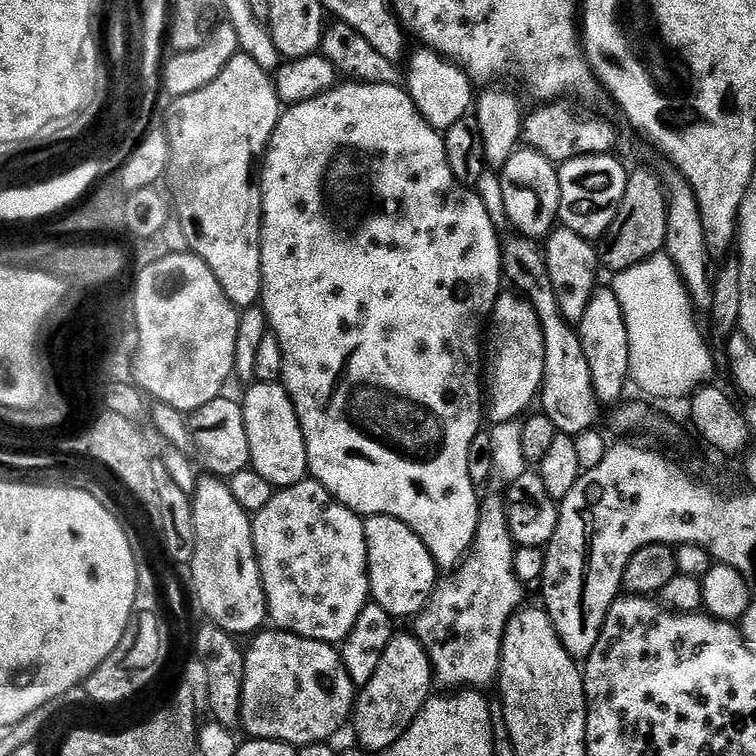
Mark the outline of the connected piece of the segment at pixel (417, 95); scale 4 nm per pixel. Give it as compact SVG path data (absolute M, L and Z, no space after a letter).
M420 46L420 49L409 55L408 60L408 84L406 91L408 97L414 102L414 106L426 118L426 122L437 132L443 134L448 128L469 115L474 108L474 92L472 94L473 81L467 71L455 60L433 51L428 46Z

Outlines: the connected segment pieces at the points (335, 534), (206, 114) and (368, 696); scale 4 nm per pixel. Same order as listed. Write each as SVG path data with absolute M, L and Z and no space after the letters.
M306 478L289 488L273 491L266 506L252 516L252 533L269 621L279 631L292 632L323 644L339 645L350 630L354 630L358 614L362 614L370 602L368 551L362 517L339 504L317 480Z
M238 54L234 58L230 58L230 62L226 66L226 70L222 70L222 74L218 74L218 78L214 78L214 82L210 82L210 86L202 86L202 90L194 90L194 94L186 94L185 96L177 96L175 99L171 101L172 109L168 112L168 120L166 119L166 127L168 129L168 141L170 142L170 150L172 151L172 163L170 165L171 171L176 172L176 200L174 204L174 212L180 215L180 232L184 235L184 240L189 249L195 255L198 255L202 258L202 262L206 262L206 266L210 266L210 270L214 274L214 278L218 278L218 282L222 286L222 290L226 294L226 298L230 298L230 302L234 305L238 310L243 310L245 308L251 308L253 305L260 300L260 291L262 290L262 286L264 285L264 279L262 278L262 254L260 253L260 225L264 222L264 198L260 190L260 185L254 179L254 172L252 176L252 167L257 167L258 161L263 157L264 153L268 151L268 143L270 142L270 138L274 134L274 130L276 129L276 123L280 120L280 114L282 111L282 105L280 99L278 98L278 94L276 93L276 85L274 83L273 77L266 70L262 70L262 66L258 66L258 62L254 62L254 58L250 58L249 56Z
M414 634L408 636L393 635L390 646L382 654L382 662L378 662L378 670L374 670L374 678L359 689L354 705L354 711L350 717L351 727L356 727L356 736L360 739L360 744L364 748L369 748L372 754L378 754L386 750L414 722L414 718L424 709L424 703L428 701L430 689L434 684L434 673L432 671L432 660L428 656L428 651L424 648L424 643Z

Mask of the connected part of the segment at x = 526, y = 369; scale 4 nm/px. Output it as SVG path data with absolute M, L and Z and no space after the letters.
M501 291L492 307L490 323L486 328L486 347L482 352L487 419L490 418L492 424L519 421L529 411L527 408L537 403L545 370L546 342L538 314L534 314L534 306L530 306L530 302L515 291Z

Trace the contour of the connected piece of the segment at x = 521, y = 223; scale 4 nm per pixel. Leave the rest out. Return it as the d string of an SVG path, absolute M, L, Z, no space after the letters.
M527 146L517 147L510 158L498 172L502 182L502 202L507 223L512 223L517 233L527 236L529 240L539 241L547 235L558 222L560 215L560 174L557 165L542 152Z

